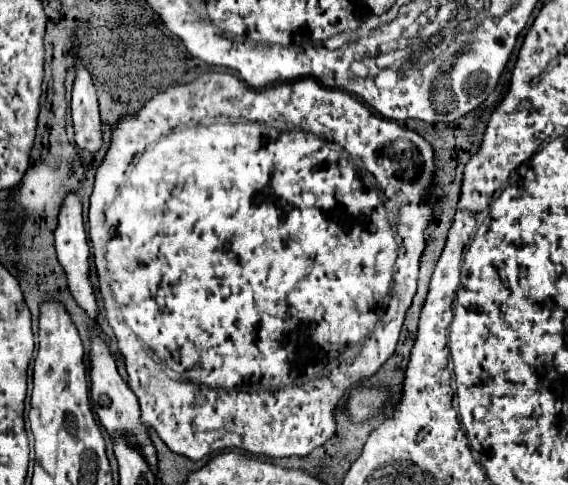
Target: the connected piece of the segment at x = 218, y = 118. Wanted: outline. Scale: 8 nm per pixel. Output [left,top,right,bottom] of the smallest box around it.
[90,66,436,460]

